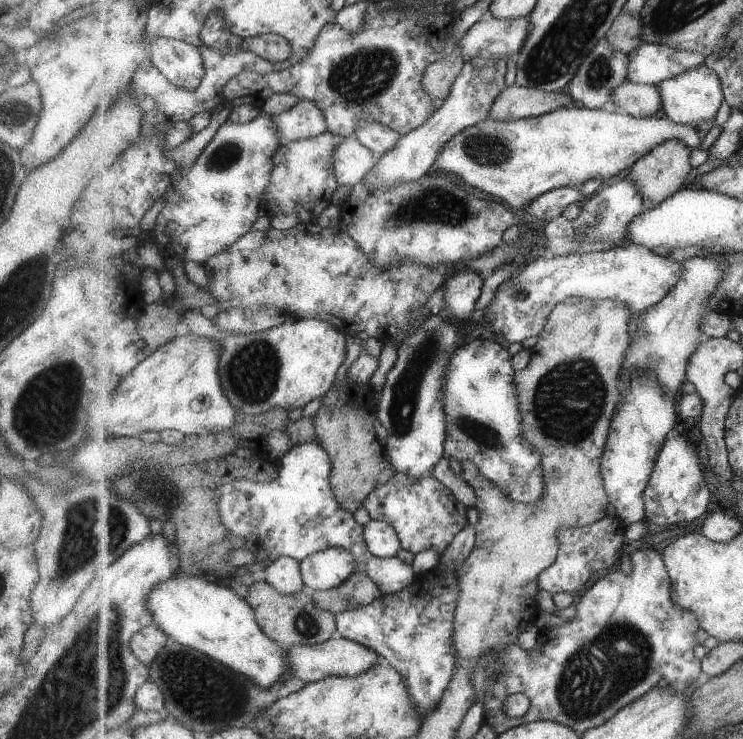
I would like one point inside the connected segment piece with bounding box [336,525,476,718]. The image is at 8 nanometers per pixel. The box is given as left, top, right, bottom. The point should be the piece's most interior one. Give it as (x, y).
(413, 630)

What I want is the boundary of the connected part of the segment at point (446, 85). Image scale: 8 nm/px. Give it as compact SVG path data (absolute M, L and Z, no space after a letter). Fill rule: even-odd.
M453 53L428 66L422 80L422 87L437 103L442 103L451 92L454 82L462 73L467 61L461 54Z

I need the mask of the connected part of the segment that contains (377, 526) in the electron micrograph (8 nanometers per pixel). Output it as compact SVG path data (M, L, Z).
M371 519L363 525L363 534L371 552L381 558L398 556L402 544L397 531L391 524L384 520Z

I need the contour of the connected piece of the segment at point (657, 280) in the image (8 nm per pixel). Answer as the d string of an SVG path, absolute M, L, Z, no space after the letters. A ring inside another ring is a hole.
M635 243L595 253L573 253L550 259L539 257L525 263L511 281L497 288L493 299L485 306L489 312L485 314L495 336L504 336L511 344L520 343L529 336L538 337L555 307L568 298L621 301L629 305L632 312L643 314L678 285L683 273L681 261Z

